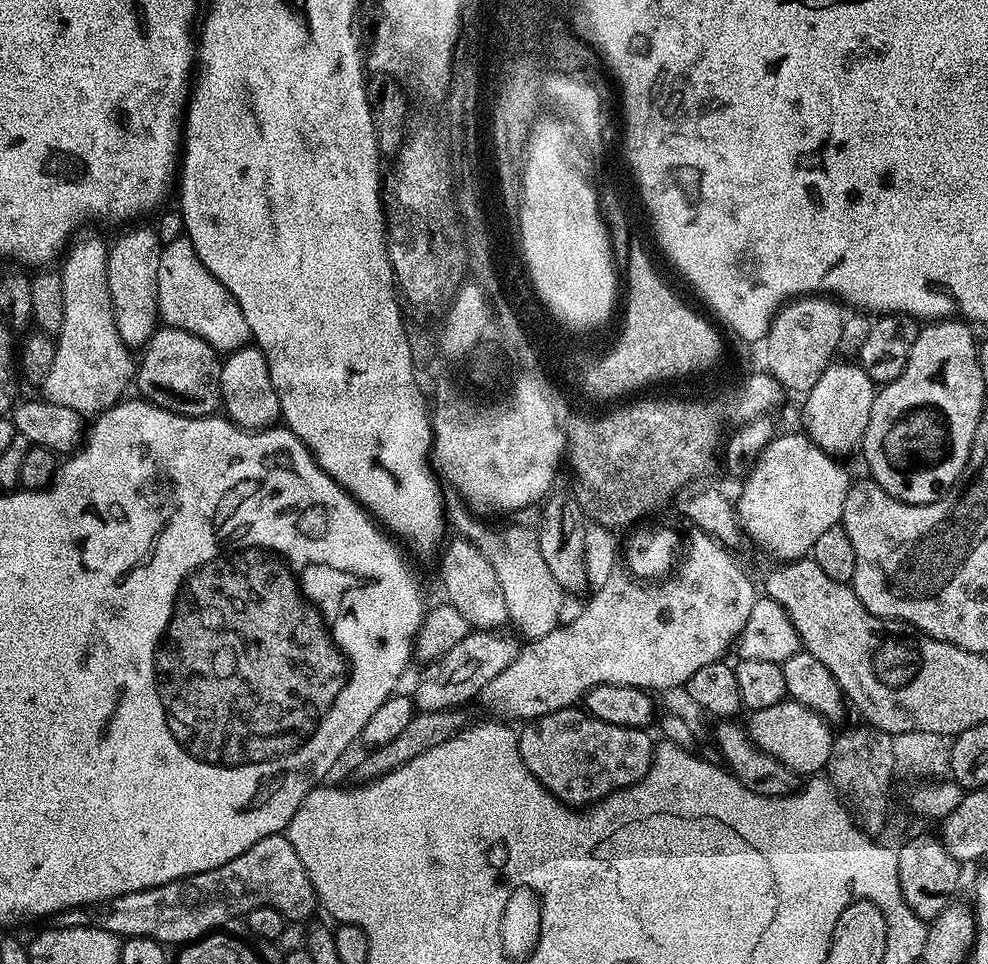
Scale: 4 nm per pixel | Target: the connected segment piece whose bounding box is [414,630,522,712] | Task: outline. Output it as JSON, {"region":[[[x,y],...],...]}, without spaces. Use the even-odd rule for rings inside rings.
{"region":[[[469,631],[468,637],[458,642],[458,646],[450,650],[450,654],[427,665],[423,669],[424,677],[421,678],[416,692],[414,691],[415,707],[421,712],[433,712],[467,705],[467,700],[475,701],[480,691],[495,676],[502,674],[502,670],[506,670],[520,653],[522,644],[515,635],[500,635],[499,631]]]}

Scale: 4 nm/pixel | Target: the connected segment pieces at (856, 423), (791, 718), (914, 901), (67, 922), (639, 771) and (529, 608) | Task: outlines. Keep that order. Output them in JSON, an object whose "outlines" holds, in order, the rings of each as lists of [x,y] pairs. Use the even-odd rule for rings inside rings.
{"outlines":[[[[833,362],[803,397],[804,413],[800,420],[804,423],[803,431],[814,441],[823,452],[829,452],[830,455],[837,458],[844,458],[847,452],[852,452],[861,447],[864,435],[866,434],[866,422],[870,422],[870,410],[874,406],[878,388],[872,383],[872,380],[866,374],[866,370],[860,368],[856,362]]],[[[785,698],[774,706],[753,711],[748,717],[750,718],[746,720],[746,727],[749,740],[782,766],[788,767],[797,777],[808,778],[825,771],[834,732],[828,729],[831,728],[829,721],[823,716],[794,699]]],[[[939,835],[912,836],[903,841],[896,850],[898,858],[898,882],[902,886],[902,898],[906,898],[906,906],[918,914],[918,918],[931,922],[948,909],[956,887],[960,884],[961,861],[953,858],[950,850],[940,841]]],[[[277,834],[262,838],[262,842],[254,842],[254,846],[250,846],[250,850],[238,854],[238,858],[234,858],[214,870],[206,870],[202,874],[188,876],[185,880],[175,880],[157,888],[122,894],[109,900],[103,900],[100,904],[83,908],[68,908],[64,912],[56,913],[54,924],[58,928],[97,928],[121,938],[145,936],[151,940],[157,940],[159,944],[165,946],[171,946],[171,944],[184,946],[223,929],[220,928],[223,924],[228,924],[231,920],[238,919],[239,916],[240,919],[247,917],[248,912],[255,908],[278,910],[288,922],[303,922],[302,920],[308,920],[315,912],[318,912],[314,886],[302,866],[302,858],[298,858],[287,835]]],[[[573,706],[540,716],[537,720],[527,721],[519,729],[518,739],[522,762],[526,762],[526,770],[534,774],[536,781],[551,796],[569,806],[591,806],[599,804],[614,792],[620,792],[631,784],[636,784],[647,774],[654,755],[654,740],[651,740],[648,734],[642,728],[614,726],[596,720],[588,715],[587,711]]],[[[464,522],[459,533],[492,564],[505,597],[509,621],[520,630],[521,637],[528,640],[544,637],[550,630],[559,627],[564,594],[542,558],[538,533],[533,527],[510,526],[493,534],[480,522]]]]}

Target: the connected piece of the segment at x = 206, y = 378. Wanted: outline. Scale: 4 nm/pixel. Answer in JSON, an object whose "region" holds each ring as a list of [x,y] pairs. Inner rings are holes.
{"region":[[[160,326],[144,345],[142,355],[138,360],[134,384],[135,387],[140,387],[139,395],[148,403],[157,404],[162,410],[170,410],[174,414],[183,416],[211,416],[221,407],[220,365],[222,356],[202,338],[181,328]]]}

